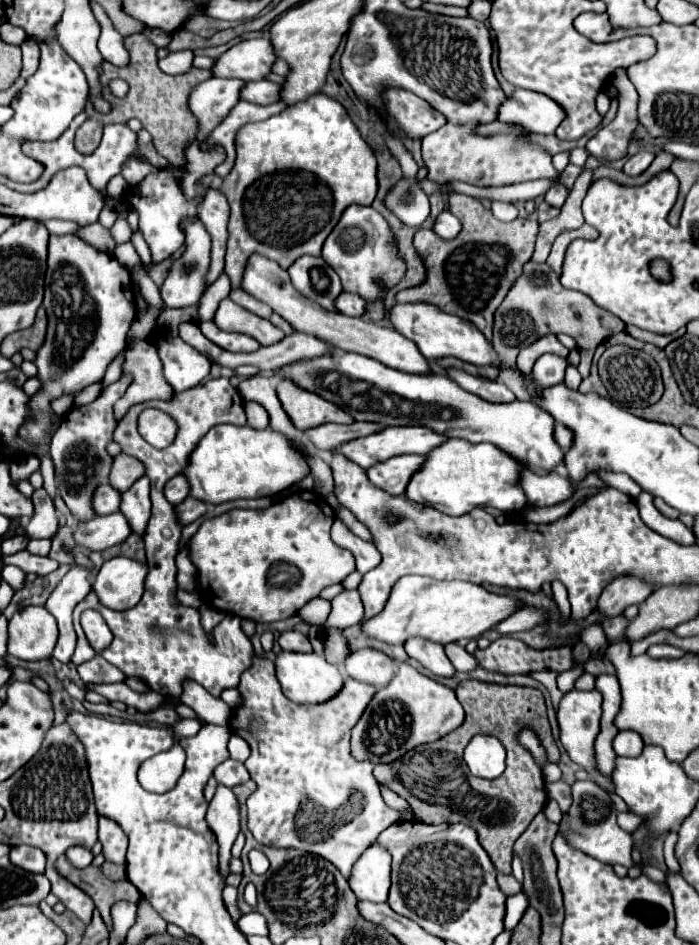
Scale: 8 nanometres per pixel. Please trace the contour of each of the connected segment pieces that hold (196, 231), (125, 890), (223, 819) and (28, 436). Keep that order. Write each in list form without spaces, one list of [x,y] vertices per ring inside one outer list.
[[[191,219],[183,223],[185,227],[185,251],[179,259],[173,259],[165,283],[161,285],[161,299],[167,307],[191,307],[195,305],[207,287],[207,271],[209,271],[209,251],[211,251],[211,237],[205,231],[199,219]]]
[[[61,855],[55,861],[55,869],[59,871],[61,877],[71,881],[75,887],[79,887],[83,893],[87,893],[95,901],[95,907],[103,915],[103,921],[107,923],[109,929],[111,929],[109,909],[115,901],[121,901],[121,899],[139,901],[141,899],[139,891],[129,881],[123,881],[123,879],[111,881],[101,873],[99,867],[93,867],[93,865],[85,867],[85,869],[75,869],[73,865],[69,865],[65,855]]]
[[[223,785],[217,787],[217,793],[209,803],[207,823],[219,843],[219,873],[223,879],[227,879],[227,875],[231,873],[231,845],[239,835],[239,807],[231,789]]]
[[[51,235],[43,307],[53,323],[47,323],[47,339],[33,361],[39,369],[37,379],[41,381],[41,389],[31,397],[31,417],[19,429],[19,437],[37,453],[45,479],[43,487],[55,497],[55,467],[51,463],[49,441],[61,423],[61,415],[53,411],[51,401],[61,395],[77,395],[103,379],[109,363],[125,349],[127,333],[135,321],[135,289],[129,271],[109,253],[95,251],[95,247],[83,243],[77,235]]]

